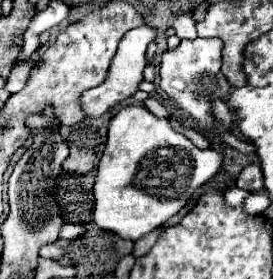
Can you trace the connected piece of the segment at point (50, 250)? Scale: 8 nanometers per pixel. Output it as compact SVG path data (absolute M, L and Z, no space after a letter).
M45 245L43 249L41 249L41 253L39 253L41 257L45 257L45 259L53 259L53 261L59 261L63 255L65 255L65 249L63 247L59 247L59 245Z

